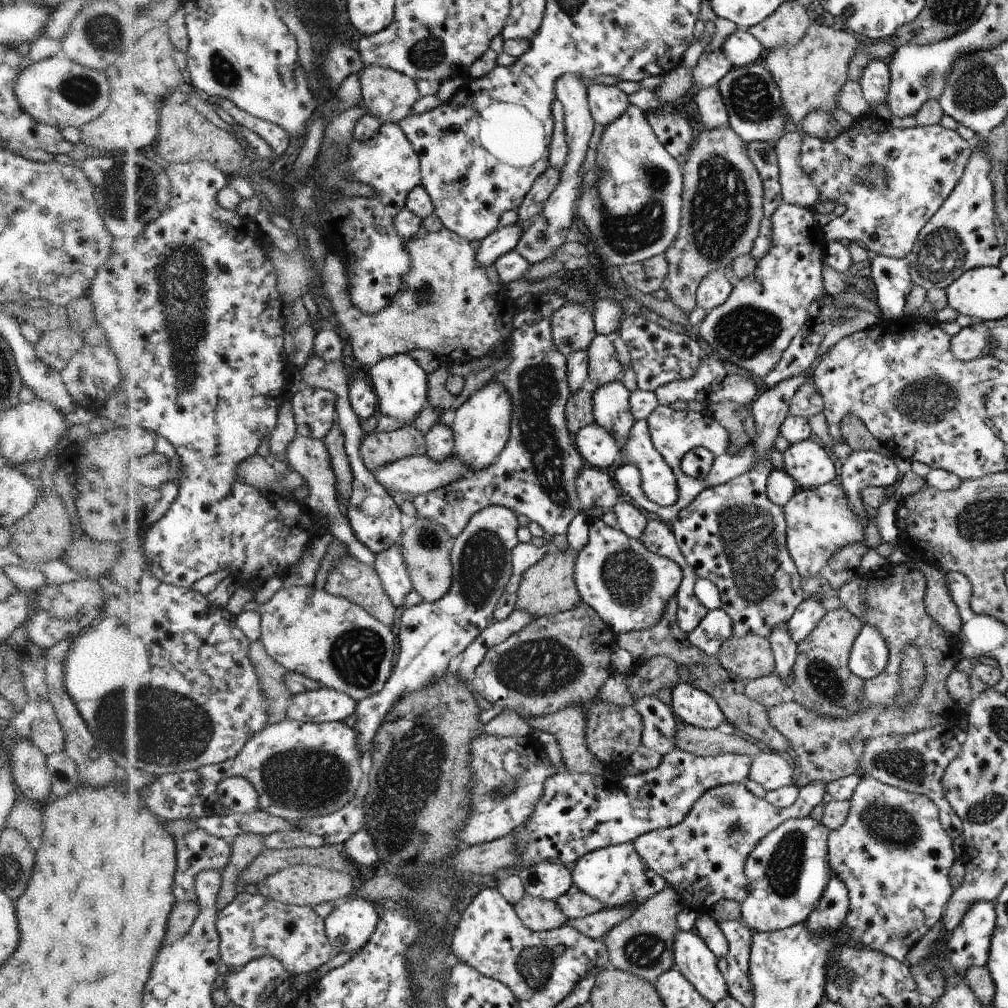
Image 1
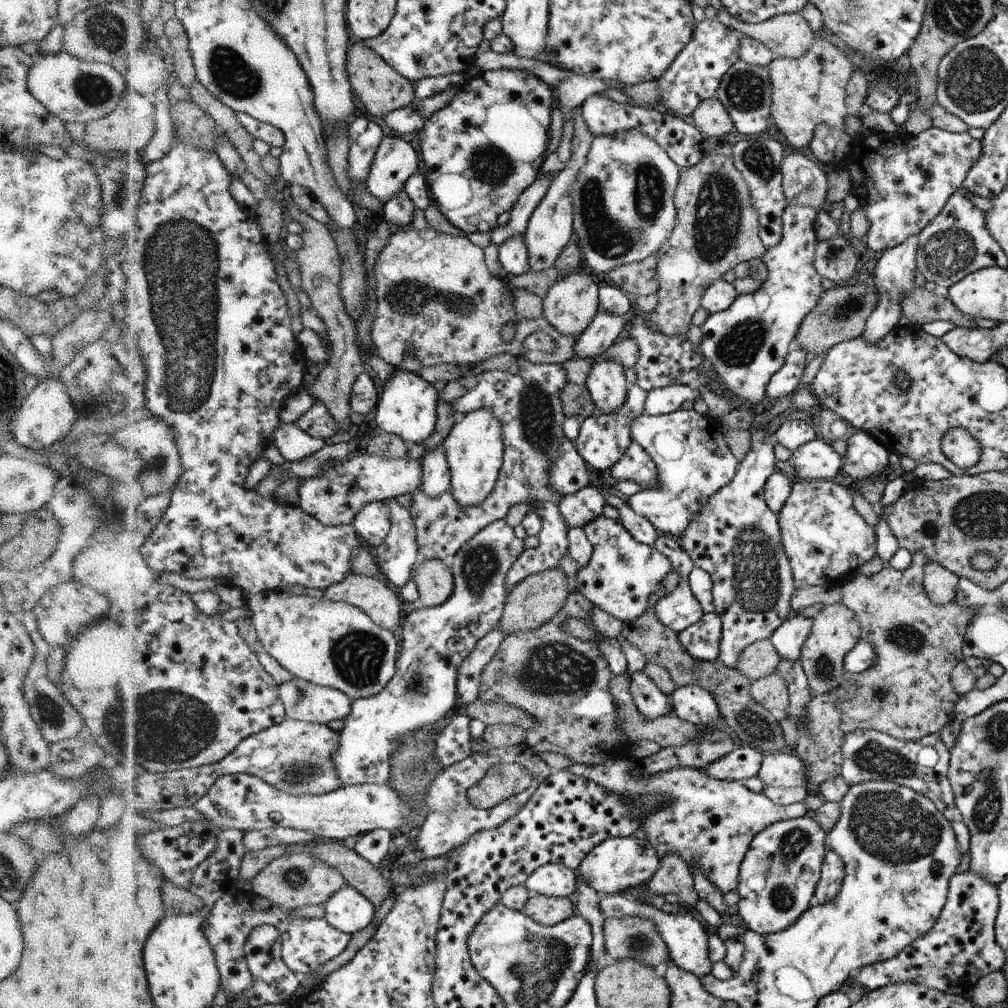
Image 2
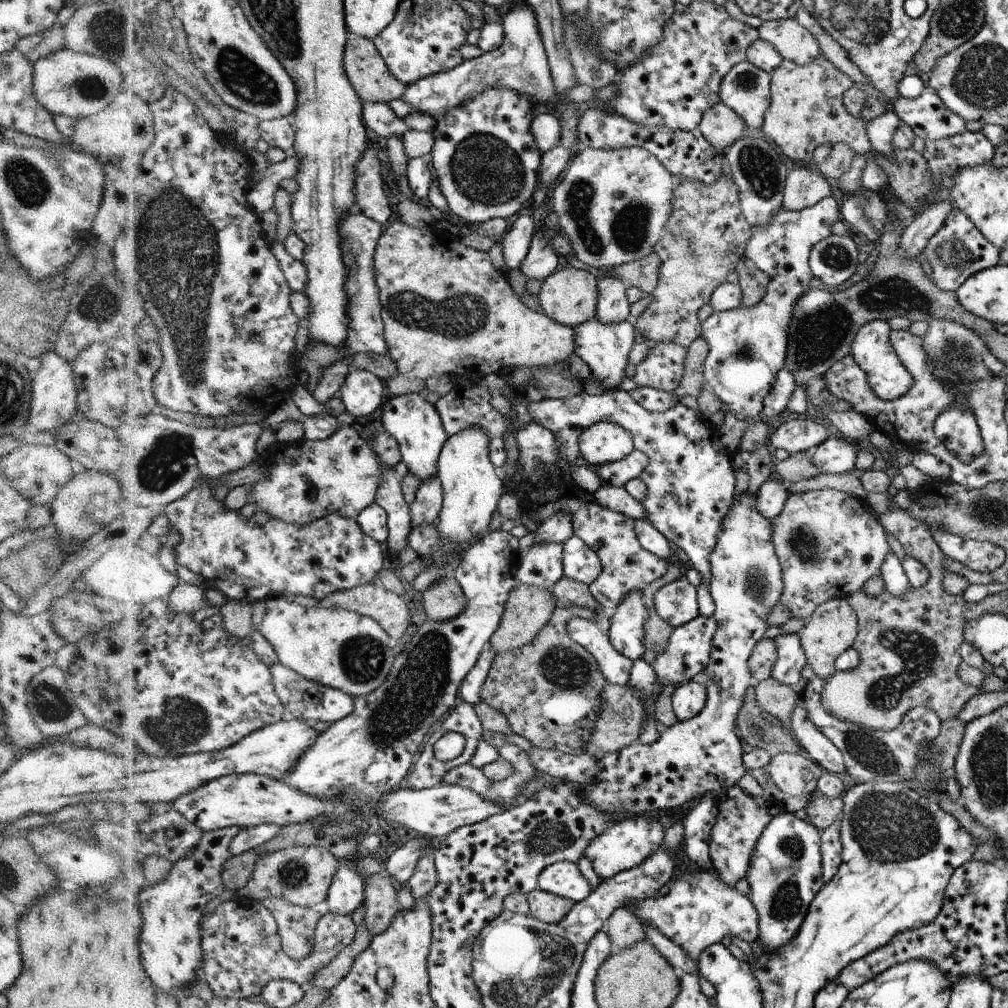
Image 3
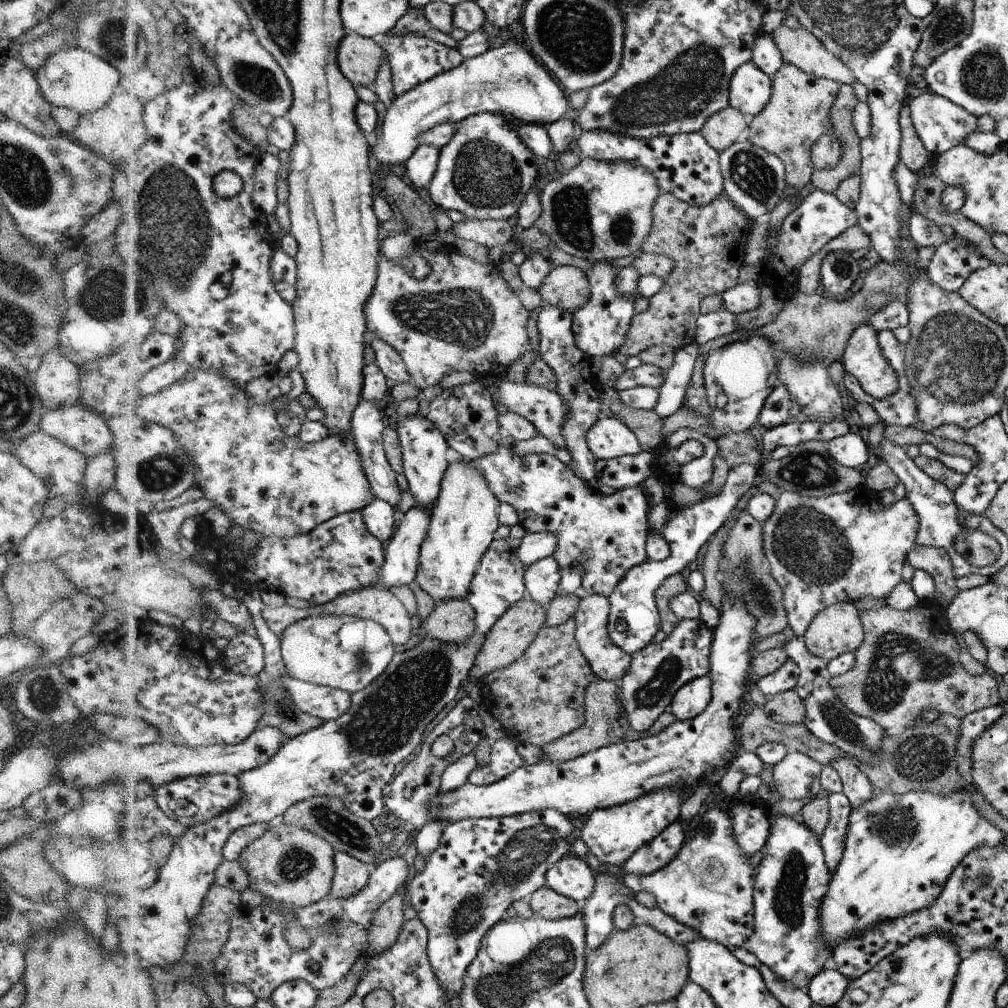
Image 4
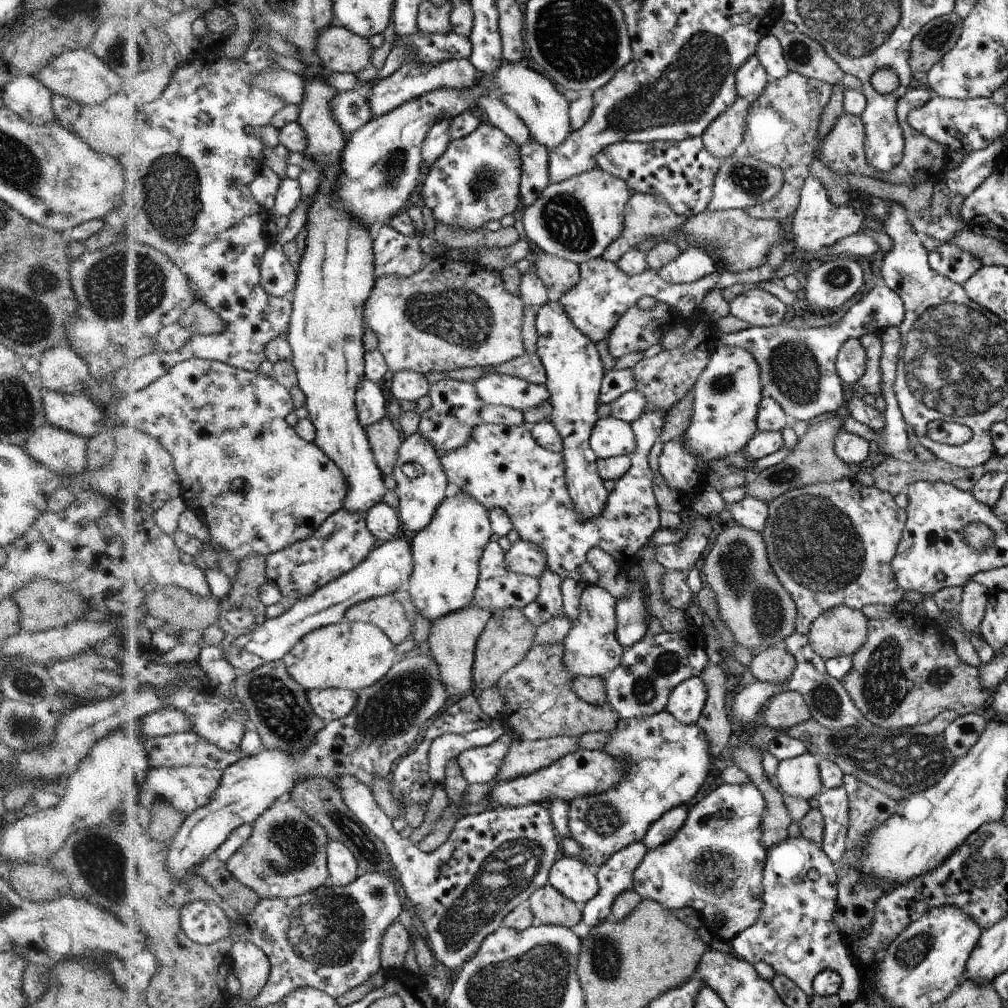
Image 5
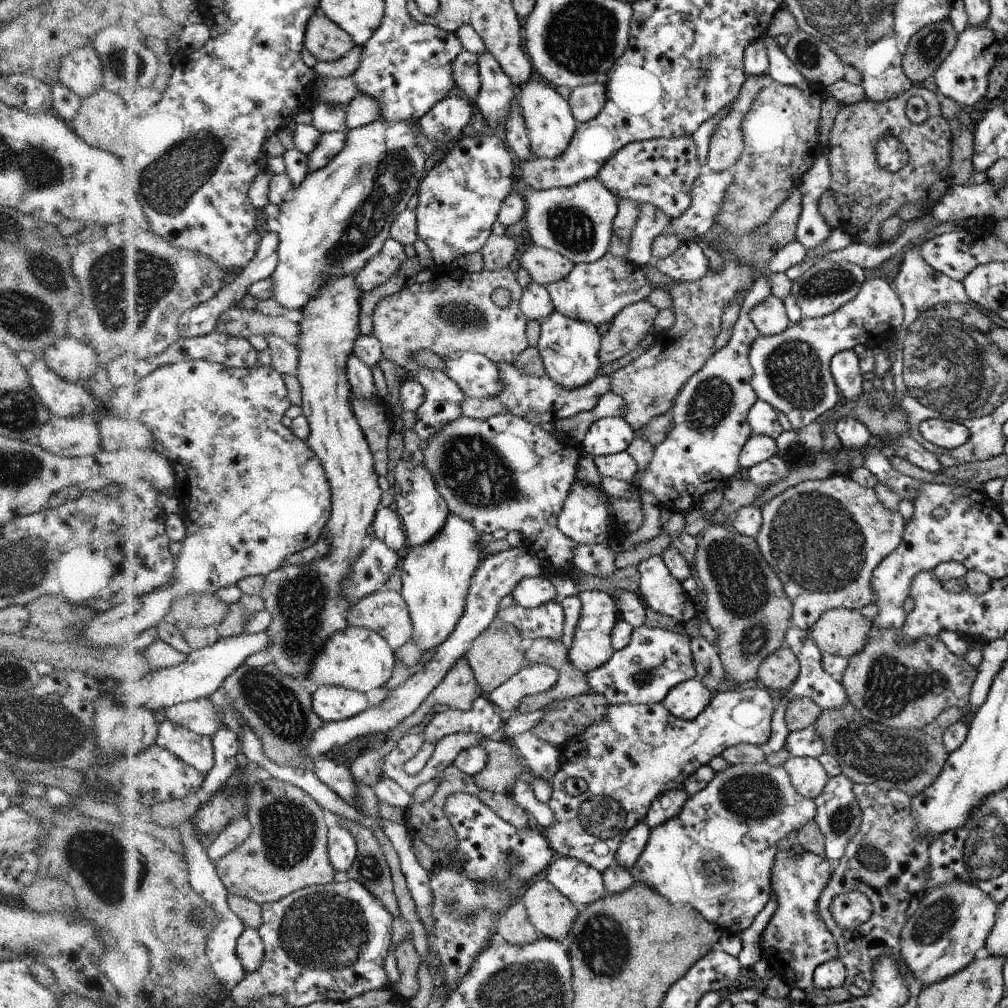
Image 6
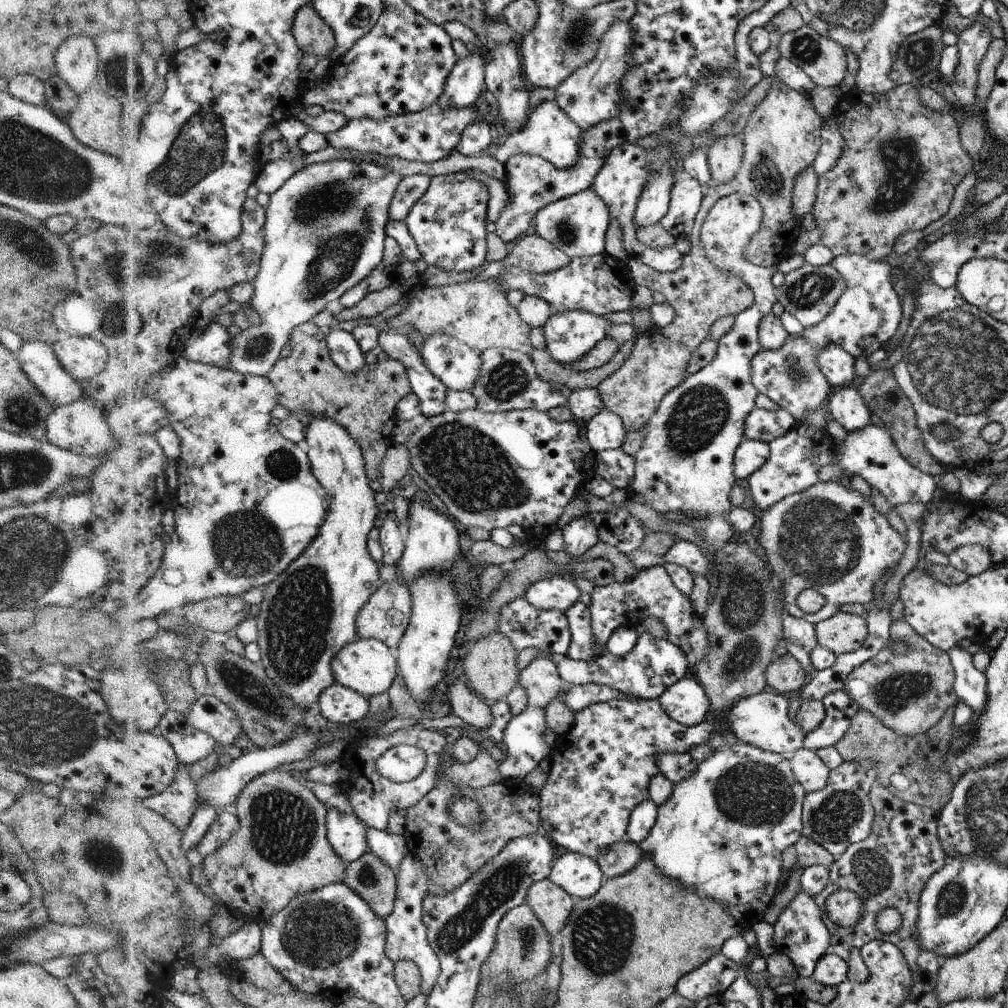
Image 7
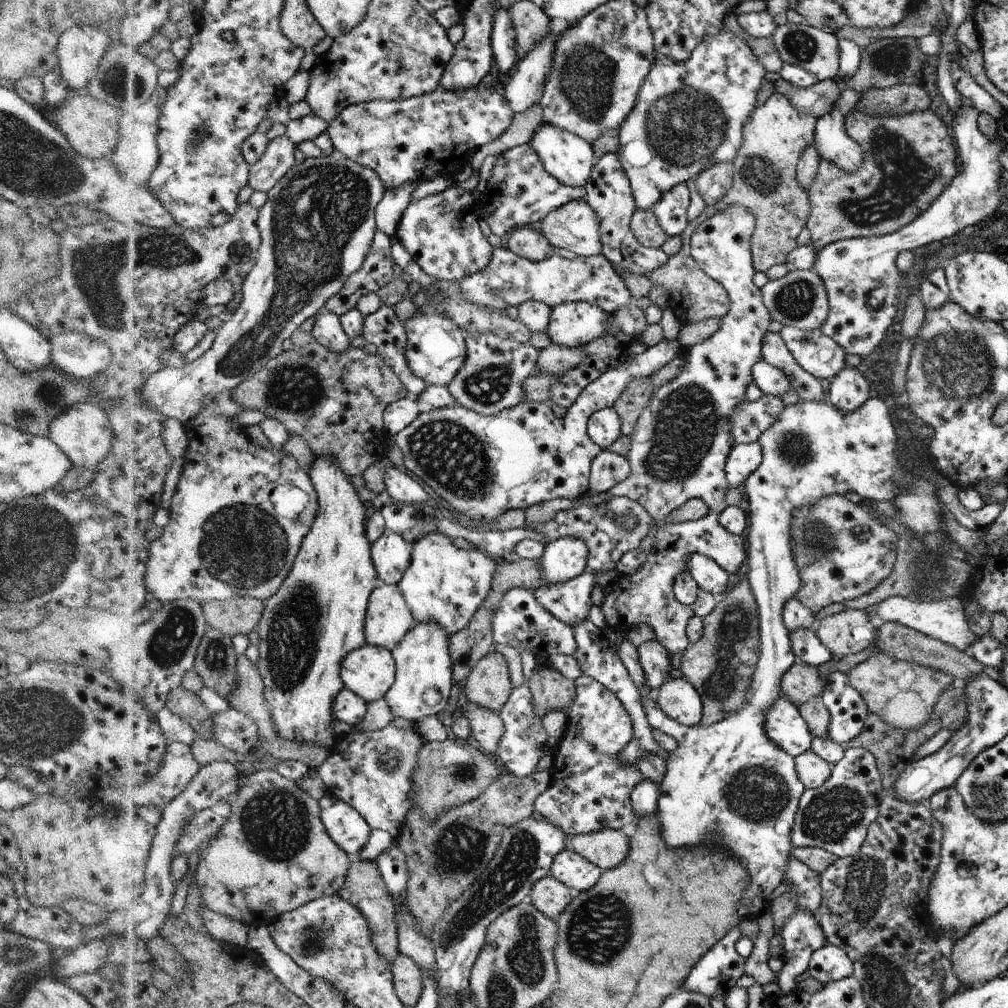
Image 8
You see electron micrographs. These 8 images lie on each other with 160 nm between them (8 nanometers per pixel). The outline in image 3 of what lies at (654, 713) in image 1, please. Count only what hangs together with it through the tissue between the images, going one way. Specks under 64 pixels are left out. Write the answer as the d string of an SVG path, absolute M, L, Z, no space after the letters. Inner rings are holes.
M643 659L633 661L627 686L645 707L654 705L661 692L661 682L658 680L657 672Z

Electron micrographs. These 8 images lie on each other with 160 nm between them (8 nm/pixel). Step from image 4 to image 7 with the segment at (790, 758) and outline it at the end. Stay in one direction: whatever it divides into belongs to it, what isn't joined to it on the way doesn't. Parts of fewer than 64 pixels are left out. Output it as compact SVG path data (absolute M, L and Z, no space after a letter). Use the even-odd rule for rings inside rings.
M798 749L789 760L794 776L806 792L822 790L828 782L830 769L820 760L815 751Z

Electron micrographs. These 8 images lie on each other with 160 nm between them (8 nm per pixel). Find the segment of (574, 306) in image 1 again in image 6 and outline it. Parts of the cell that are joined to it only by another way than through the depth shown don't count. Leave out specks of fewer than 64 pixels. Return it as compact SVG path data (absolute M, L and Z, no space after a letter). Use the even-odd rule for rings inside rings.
M534 245L518 256L516 267L524 267L534 283L550 285L562 281L573 272L576 264L565 255Z

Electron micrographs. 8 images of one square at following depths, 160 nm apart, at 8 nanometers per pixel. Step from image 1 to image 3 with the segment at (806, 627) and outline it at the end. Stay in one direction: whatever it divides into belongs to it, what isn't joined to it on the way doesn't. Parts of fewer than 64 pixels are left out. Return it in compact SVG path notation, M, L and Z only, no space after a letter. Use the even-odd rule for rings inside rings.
M799 633L772 635L777 645L777 662L772 677L792 687L800 680L802 669L807 665Z

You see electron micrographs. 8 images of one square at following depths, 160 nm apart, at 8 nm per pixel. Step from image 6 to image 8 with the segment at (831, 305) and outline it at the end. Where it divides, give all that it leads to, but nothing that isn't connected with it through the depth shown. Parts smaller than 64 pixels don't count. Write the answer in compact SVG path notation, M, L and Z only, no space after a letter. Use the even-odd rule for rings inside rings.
M812 269L788 271L781 279L766 283L760 290L772 319L800 330L819 329L829 316L829 296L821 278Z

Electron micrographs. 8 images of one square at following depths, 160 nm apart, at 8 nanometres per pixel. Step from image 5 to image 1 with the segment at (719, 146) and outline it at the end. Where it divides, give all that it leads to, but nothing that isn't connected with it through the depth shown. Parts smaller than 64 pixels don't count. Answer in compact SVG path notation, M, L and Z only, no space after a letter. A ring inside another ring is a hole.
M717 85L701 89L691 100L696 103L700 121L705 128L729 126L728 107Z

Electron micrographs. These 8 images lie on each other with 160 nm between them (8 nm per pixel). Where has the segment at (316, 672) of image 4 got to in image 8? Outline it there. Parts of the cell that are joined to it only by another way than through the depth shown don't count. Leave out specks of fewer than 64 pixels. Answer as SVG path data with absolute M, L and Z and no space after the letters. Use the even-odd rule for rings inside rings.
M367 644L345 658L342 676L346 686L373 703L394 684L394 660L386 647Z

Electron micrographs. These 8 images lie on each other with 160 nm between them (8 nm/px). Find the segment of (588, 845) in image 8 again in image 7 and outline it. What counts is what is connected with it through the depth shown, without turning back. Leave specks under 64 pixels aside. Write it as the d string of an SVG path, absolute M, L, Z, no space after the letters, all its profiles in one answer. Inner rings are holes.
M624 840L602 850L596 861L604 871L604 879L611 879L629 873L638 866L642 857L643 852L639 845Z

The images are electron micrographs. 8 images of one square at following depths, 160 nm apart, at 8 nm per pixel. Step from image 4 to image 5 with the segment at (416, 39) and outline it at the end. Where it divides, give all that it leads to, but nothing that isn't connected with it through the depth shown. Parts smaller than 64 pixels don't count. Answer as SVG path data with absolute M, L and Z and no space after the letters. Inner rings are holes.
M418 59L402 63L400 68L386 78L375 82L372 89L366 91L370 99L374 116L379 117L389 113L392 109L404 105L410 99L421 97L424 93L436 90L442 87L450 87L462 90L477 82L478 71L470 64L468 59L452 59L440 61L437 65L430 63L421 63Z

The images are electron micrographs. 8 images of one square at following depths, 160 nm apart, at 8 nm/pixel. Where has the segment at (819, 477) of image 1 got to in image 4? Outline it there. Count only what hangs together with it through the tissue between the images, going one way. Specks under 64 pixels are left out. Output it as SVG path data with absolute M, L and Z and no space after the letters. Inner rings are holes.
M857 431L833 438L826 446L829 456L843 467L858 470L868 460L868 446Z

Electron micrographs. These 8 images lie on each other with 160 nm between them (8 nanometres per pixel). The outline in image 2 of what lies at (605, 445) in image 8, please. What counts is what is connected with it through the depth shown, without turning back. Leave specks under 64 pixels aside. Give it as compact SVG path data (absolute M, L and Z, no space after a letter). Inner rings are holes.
M635 382L629 385L626 400L616 413L609 415L596 413L580 423L579 435L574 441L575 447L595 475L612 468L624 456L625 450L633 441L631 423L635 418L645 414L645 401L648 393Z

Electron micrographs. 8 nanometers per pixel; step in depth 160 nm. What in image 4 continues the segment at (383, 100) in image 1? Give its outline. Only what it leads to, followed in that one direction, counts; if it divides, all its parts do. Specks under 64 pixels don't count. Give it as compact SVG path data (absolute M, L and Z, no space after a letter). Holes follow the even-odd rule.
M349 33L341 44L340 62L342 72L360 87L372 87L386 56L377 38Z

